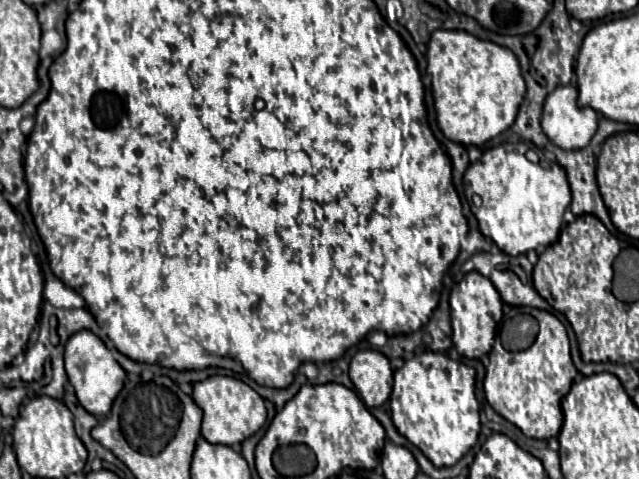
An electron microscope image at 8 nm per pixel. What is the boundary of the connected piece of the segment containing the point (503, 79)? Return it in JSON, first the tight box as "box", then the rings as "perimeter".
{"box":[427,30,525,146],"perimeter":[[[435,30],[431,34],[427,72],[431,74],[437,124],[445,138],[461,146],[483,146],[511,128],[525,98],[525,82],[515,54],[463,30]]]}

